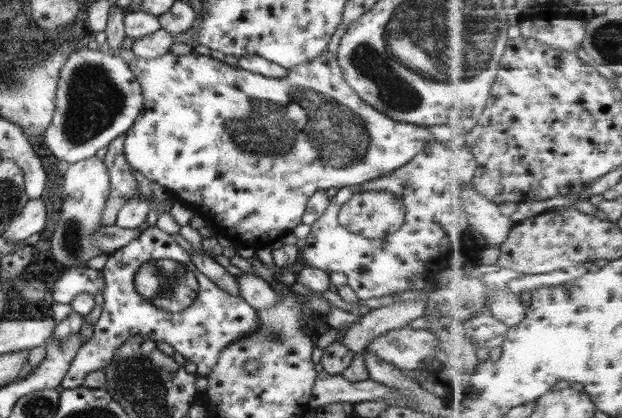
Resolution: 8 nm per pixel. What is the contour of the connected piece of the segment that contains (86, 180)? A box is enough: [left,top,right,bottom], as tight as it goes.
[49,156,109,268]

